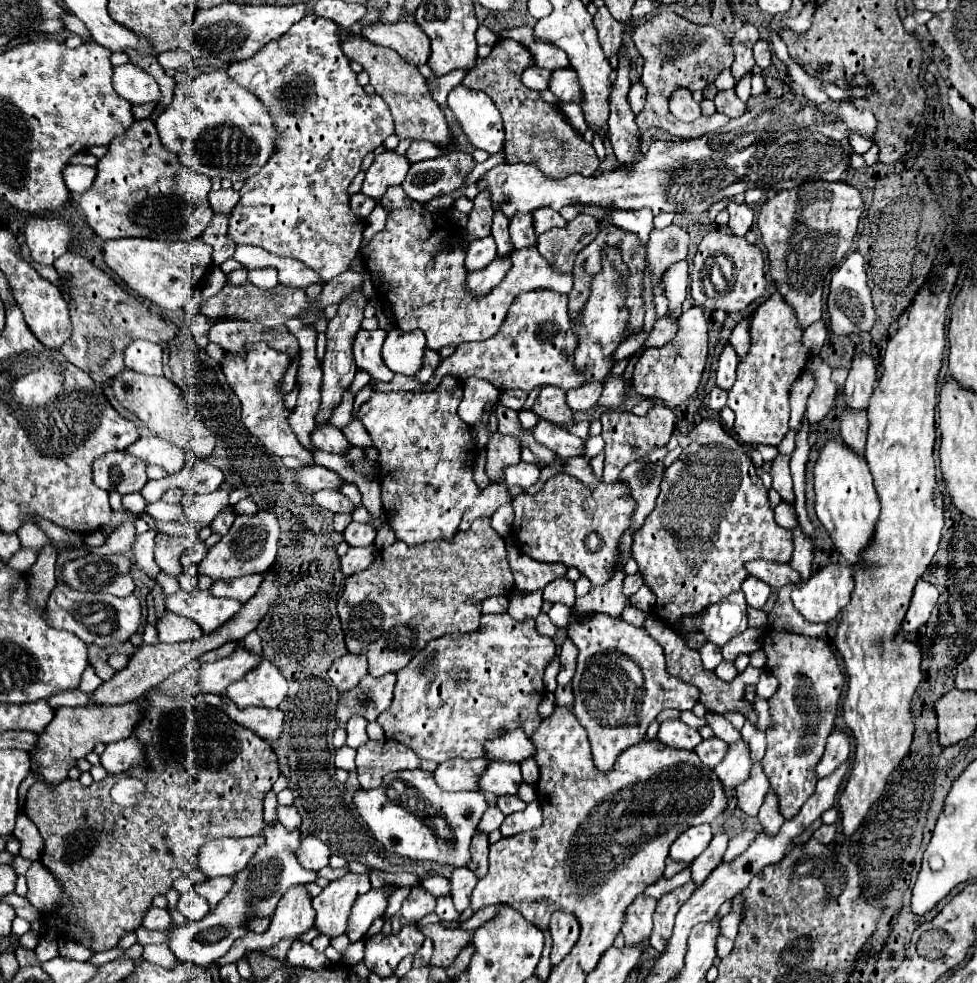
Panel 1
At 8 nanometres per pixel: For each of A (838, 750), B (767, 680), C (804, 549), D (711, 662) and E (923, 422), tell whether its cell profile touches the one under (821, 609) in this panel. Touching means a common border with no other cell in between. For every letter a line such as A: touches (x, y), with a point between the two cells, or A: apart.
A: apart
B: apart
C: touches (807, 580)
D: apart
E: touches (851, 593)

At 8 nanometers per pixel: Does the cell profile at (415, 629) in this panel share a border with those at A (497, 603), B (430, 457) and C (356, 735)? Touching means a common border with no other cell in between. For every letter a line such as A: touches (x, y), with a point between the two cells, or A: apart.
A: touches (491, 596)
B: touches (426, 543)
C: apart

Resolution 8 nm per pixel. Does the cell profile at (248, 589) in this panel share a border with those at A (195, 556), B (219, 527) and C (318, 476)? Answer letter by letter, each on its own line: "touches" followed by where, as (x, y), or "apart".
A: apart
B: apart
C: apart

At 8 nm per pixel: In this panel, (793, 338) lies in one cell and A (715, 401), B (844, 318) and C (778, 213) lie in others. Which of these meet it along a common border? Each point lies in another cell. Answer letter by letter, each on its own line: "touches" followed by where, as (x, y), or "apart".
A: touches (725, 391)
B: apart
C: touches (791, 307)

